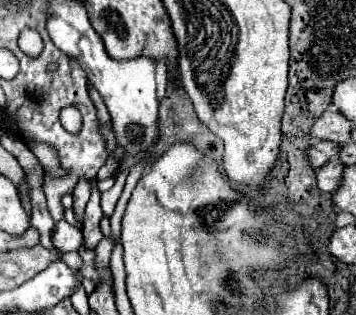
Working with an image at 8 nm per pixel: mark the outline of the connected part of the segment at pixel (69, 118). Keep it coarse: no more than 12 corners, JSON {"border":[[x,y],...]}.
{"border":[[77,106],[61,110],[61,124],[69,134],[81,132]]}

